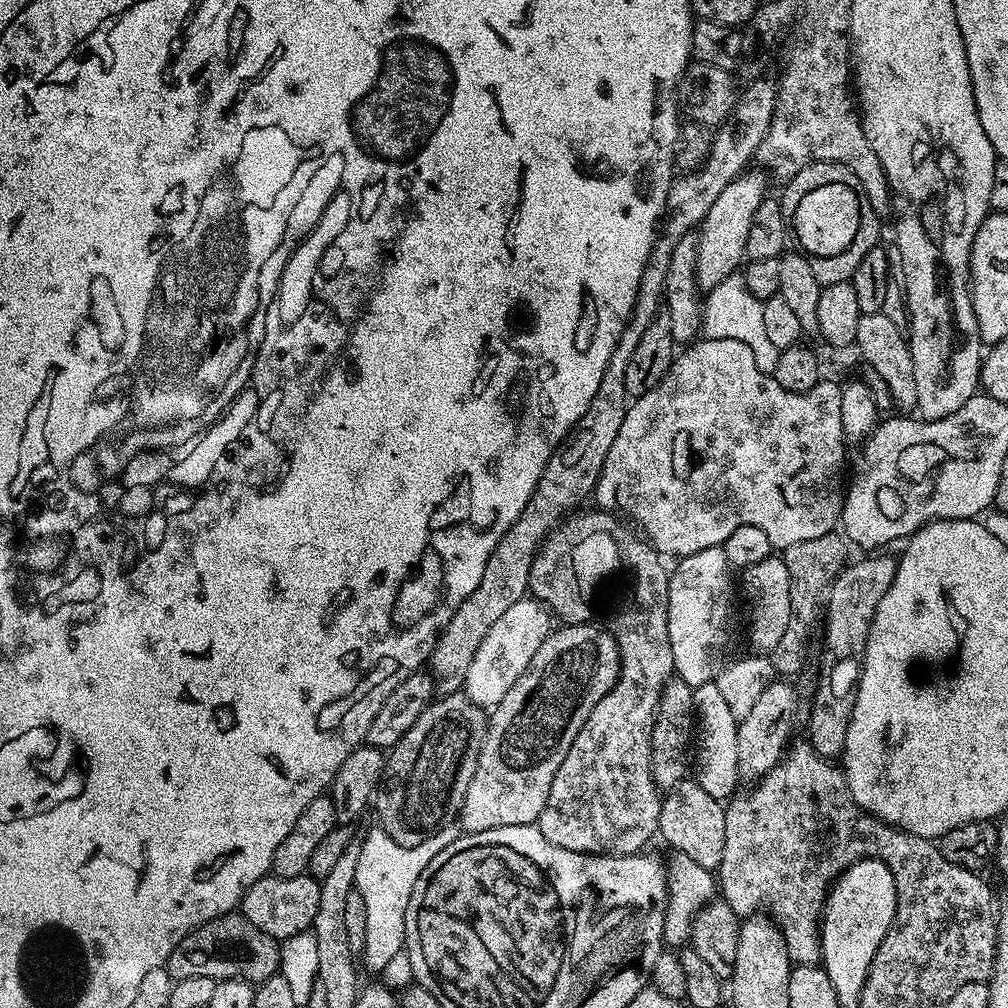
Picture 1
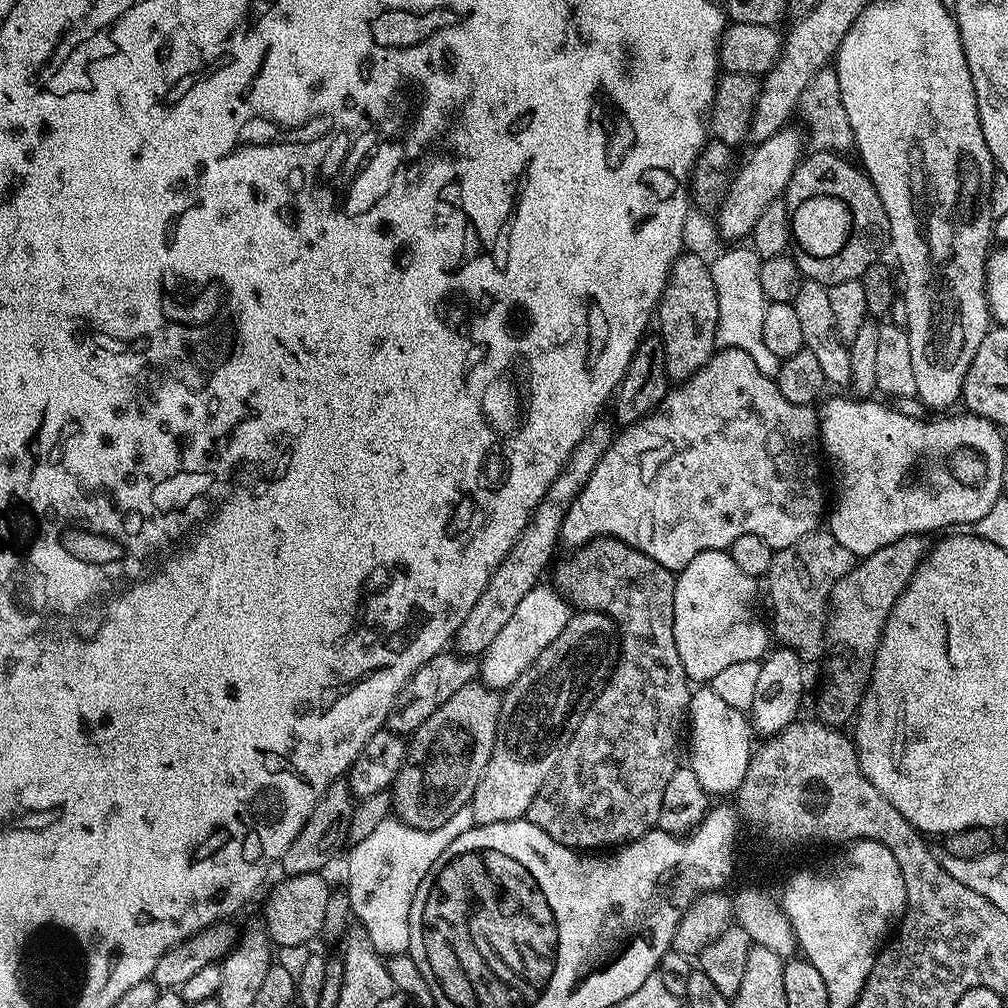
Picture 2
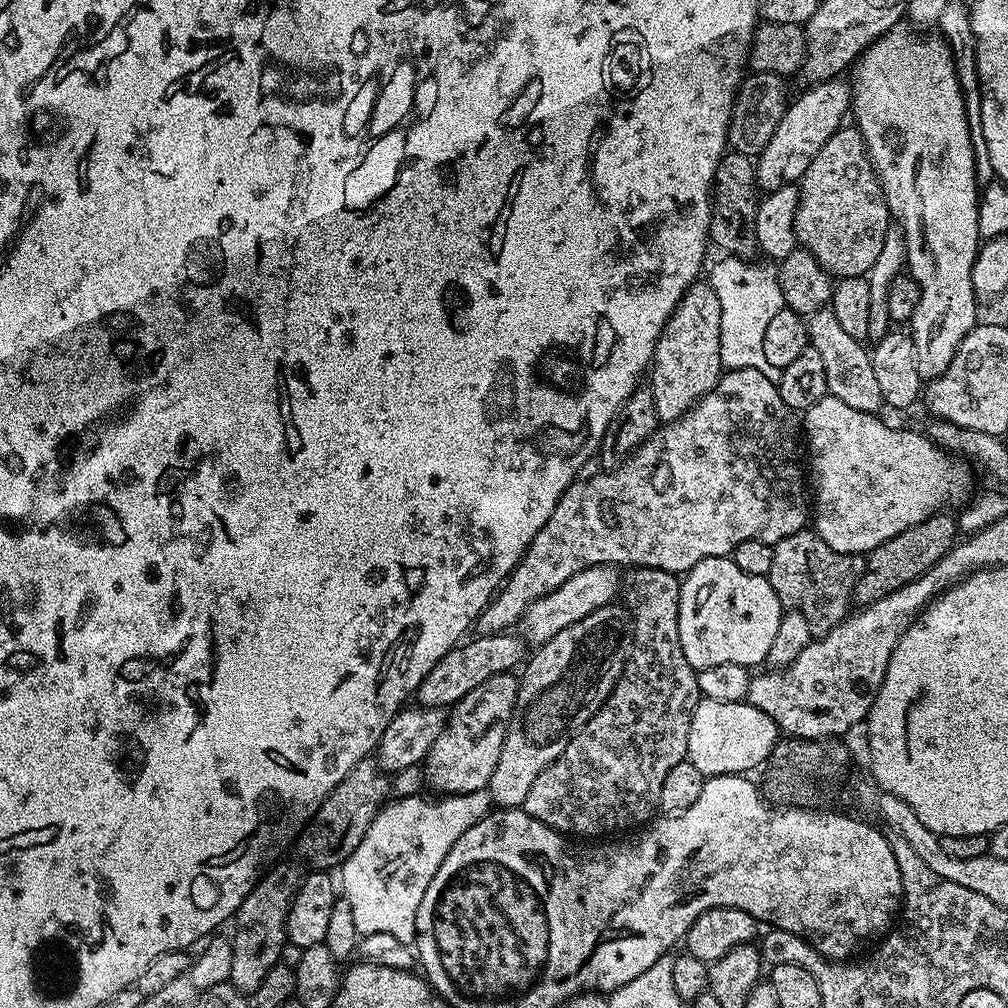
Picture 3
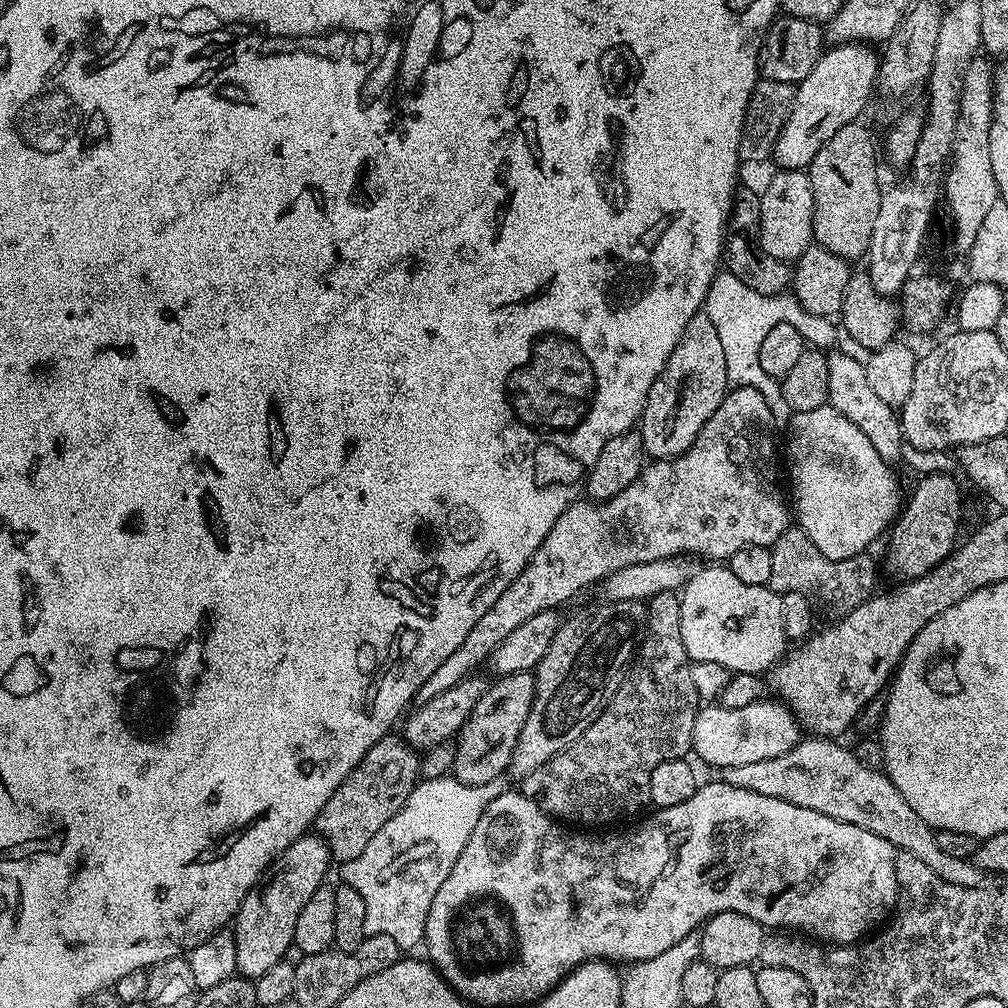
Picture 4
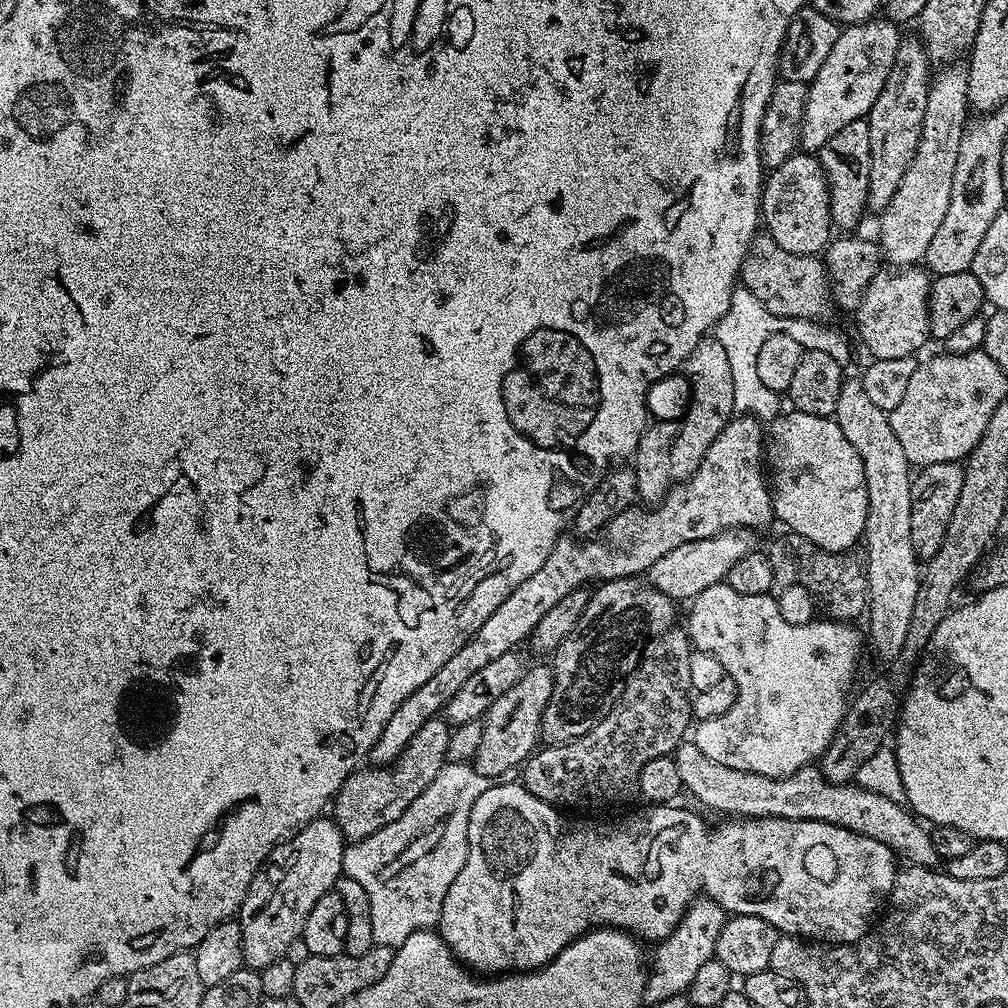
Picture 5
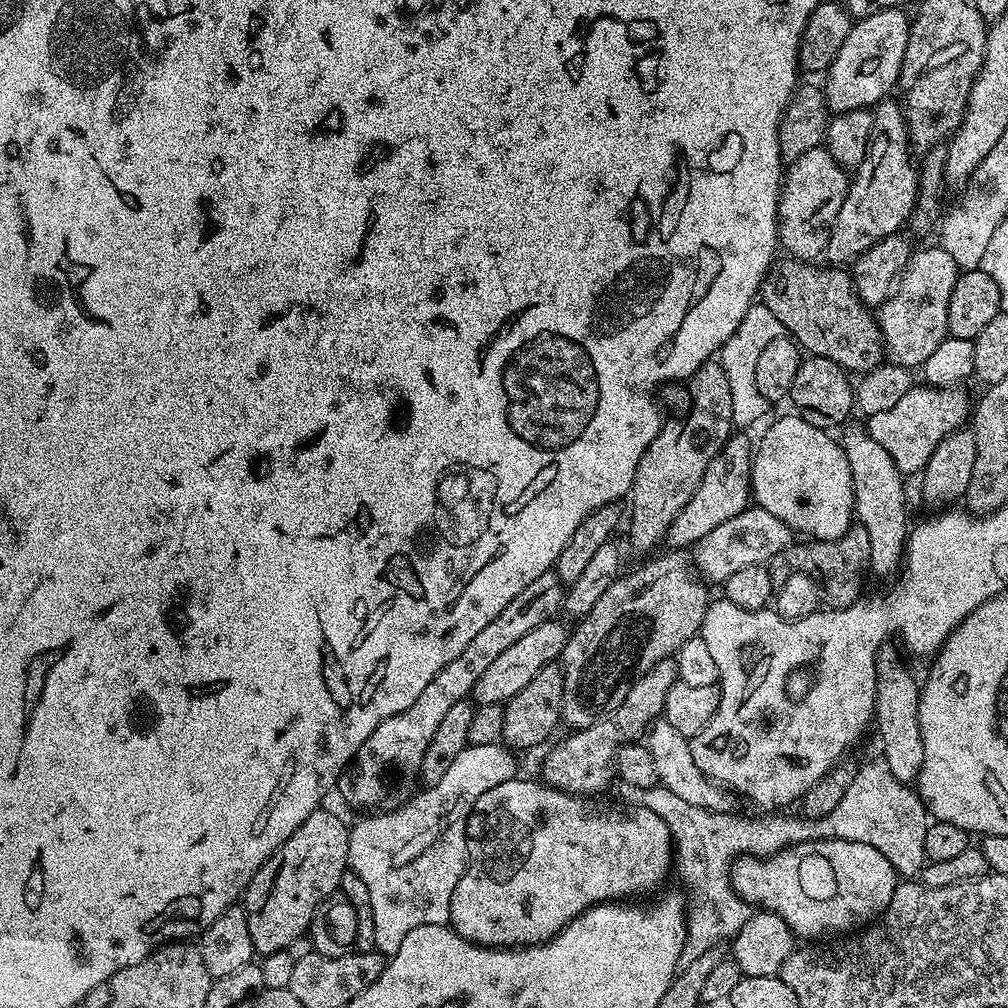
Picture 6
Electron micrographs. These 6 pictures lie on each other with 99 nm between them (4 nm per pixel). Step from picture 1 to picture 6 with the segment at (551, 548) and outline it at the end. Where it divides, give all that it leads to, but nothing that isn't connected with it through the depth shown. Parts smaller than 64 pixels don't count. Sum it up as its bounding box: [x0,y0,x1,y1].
[538,659,677,797]

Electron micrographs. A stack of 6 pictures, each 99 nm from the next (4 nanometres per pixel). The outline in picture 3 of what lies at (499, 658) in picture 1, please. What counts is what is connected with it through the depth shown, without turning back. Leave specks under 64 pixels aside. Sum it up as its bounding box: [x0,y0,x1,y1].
[522,564,622,646]

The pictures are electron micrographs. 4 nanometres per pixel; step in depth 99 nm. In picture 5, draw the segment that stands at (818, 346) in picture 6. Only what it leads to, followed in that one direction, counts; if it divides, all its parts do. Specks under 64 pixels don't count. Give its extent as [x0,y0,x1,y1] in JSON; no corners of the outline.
[739,230,834,321]

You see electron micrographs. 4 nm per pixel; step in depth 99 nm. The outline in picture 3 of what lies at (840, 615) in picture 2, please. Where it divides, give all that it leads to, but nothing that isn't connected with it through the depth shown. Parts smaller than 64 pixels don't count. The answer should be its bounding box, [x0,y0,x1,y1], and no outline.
[856,511,958,605]

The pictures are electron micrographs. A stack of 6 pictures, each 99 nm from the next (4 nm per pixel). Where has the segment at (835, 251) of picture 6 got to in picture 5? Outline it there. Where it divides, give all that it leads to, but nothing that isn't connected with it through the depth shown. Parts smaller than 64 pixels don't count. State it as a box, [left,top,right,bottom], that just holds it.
[866,39,930,209]

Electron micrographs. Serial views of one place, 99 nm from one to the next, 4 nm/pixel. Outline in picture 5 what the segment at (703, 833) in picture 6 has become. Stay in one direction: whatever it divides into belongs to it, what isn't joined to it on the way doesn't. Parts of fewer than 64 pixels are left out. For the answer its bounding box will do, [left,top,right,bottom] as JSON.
[644,898,725,1005]

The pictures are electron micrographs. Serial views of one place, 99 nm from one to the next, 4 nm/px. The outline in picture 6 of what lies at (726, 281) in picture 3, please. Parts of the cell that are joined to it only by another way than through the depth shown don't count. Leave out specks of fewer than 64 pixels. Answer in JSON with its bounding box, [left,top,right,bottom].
[718,302,785,424]

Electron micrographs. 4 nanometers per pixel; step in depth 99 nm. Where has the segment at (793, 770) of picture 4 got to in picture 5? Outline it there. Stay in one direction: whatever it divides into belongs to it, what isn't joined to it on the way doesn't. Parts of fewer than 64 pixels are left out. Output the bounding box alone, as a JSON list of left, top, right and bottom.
[674,742,938,867]

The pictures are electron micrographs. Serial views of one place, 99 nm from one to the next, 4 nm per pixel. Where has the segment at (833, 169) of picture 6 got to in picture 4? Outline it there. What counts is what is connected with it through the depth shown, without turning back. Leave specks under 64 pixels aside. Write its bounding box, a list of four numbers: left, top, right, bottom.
[760,168,814,262]

